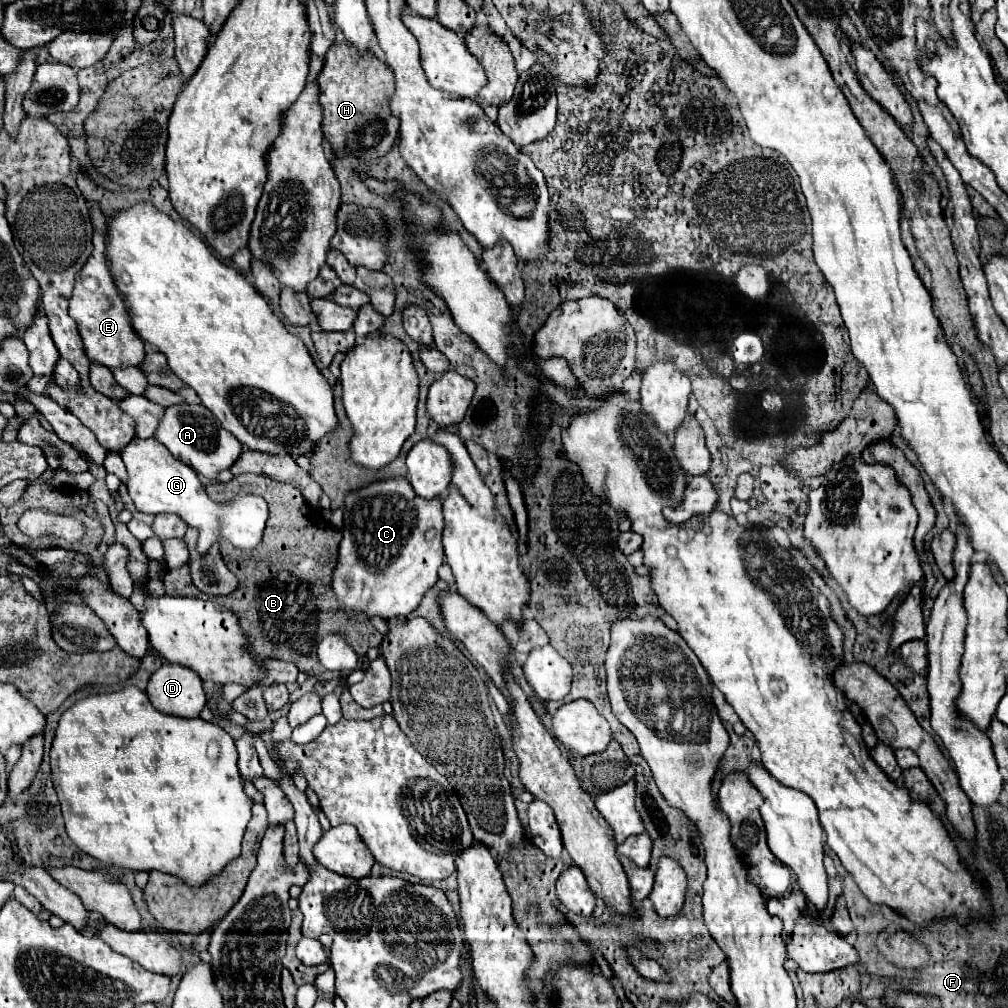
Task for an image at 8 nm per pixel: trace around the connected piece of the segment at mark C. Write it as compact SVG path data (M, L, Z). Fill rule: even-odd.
M405 478L375 482L359 492L349 494L345 498L345 530L343 540L339 544L339 558L331 584L333 594L341 606L339 610L349 620L359 614L381 620L411 614L419 606L423 594L431 586L435 586L437 570L445 562L441 532L443 532L441 500L419 498Z

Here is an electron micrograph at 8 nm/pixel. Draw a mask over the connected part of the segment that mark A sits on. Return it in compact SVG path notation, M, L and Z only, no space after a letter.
M187 402L165 408L153 438L161 442L175 458L179 458L193 470L201 472L209 480L215 480L219 470L229 468L243 450L241 442L237 442L237 438L233 438L233 434L229 434L229 430L225 430L221 422L217 422L217 418L213 418L211 410L205 410L205 406L201 404Z

